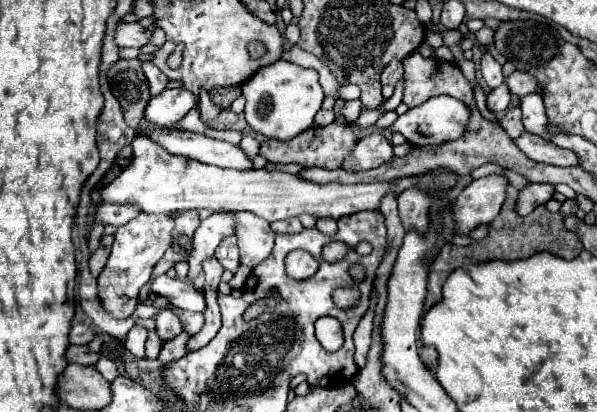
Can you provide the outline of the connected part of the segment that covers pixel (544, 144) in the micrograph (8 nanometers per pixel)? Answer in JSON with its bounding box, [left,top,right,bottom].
[513,133,579,167]

